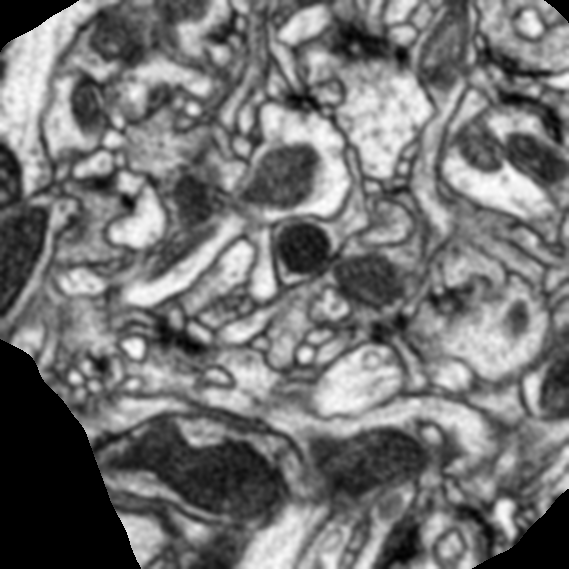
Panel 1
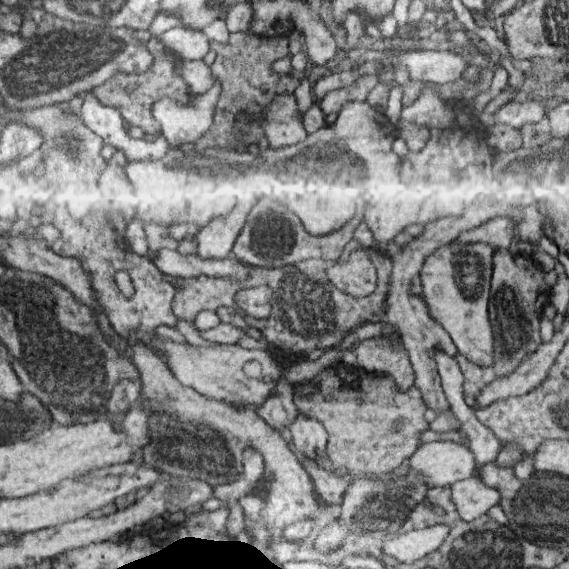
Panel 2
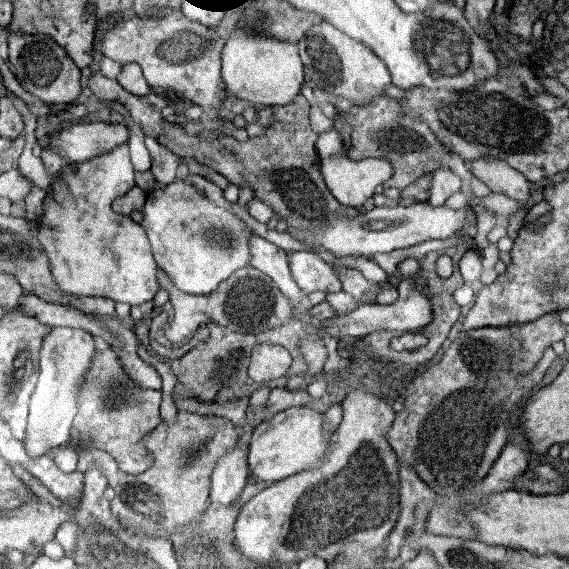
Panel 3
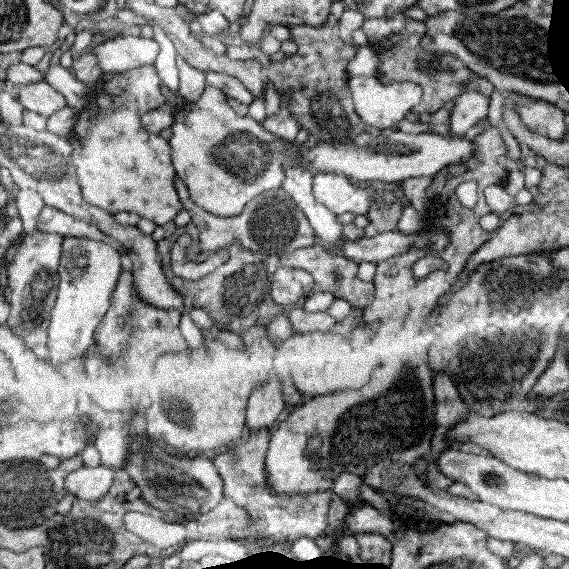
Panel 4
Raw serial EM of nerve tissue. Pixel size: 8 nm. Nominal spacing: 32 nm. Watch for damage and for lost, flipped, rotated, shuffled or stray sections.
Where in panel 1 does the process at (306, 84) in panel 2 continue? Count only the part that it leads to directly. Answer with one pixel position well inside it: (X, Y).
(222, 141)

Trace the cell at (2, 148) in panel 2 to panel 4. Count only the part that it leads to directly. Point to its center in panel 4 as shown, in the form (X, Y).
(546, 120)

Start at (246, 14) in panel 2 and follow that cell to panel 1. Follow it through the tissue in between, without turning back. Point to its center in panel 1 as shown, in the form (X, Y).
(118, 121)

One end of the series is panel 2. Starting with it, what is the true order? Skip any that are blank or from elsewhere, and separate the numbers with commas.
2, 1, 4, 3

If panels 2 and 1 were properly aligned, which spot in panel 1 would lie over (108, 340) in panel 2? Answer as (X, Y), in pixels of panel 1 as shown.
(241, 430)

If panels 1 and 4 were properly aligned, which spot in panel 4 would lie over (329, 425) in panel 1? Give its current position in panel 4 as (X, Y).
(387, 372)

